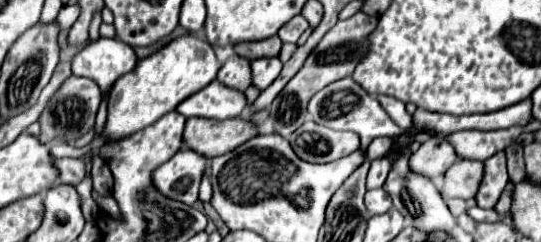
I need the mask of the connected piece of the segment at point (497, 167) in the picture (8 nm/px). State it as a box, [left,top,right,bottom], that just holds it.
[476,151,508,209]

